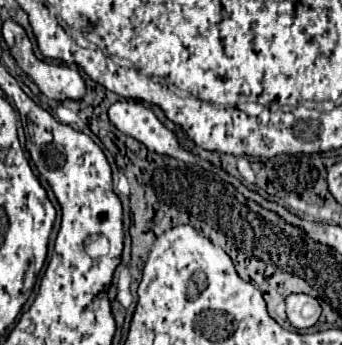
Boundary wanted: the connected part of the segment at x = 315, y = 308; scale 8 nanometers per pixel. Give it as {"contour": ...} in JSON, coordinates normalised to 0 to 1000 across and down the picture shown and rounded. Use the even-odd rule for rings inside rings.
{"contour":[[[851,849],[833,867],[833,907],[839,930],[868,954],[904,954],[927,936],[939,913],[939,890],[927,867],[886,855],[886,849]]]}

